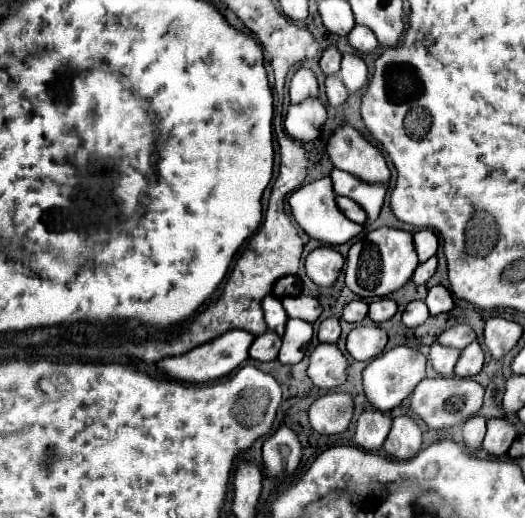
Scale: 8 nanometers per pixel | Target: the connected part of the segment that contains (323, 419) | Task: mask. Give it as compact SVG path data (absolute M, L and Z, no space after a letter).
M330 391L310 405L310 425L320 435L344 433L354 415L354 401L350 393Z

